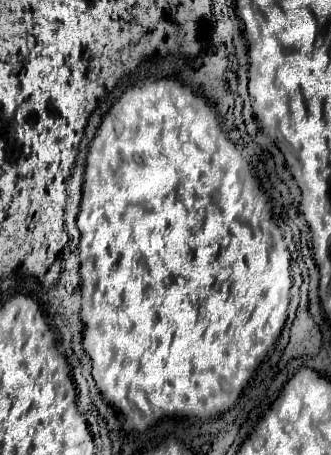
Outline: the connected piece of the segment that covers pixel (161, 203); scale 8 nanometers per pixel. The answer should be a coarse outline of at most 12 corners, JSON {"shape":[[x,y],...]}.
{"shape":[[211,103],[89,145],[83,347],[125,429],[235,405],[285,239]]}

